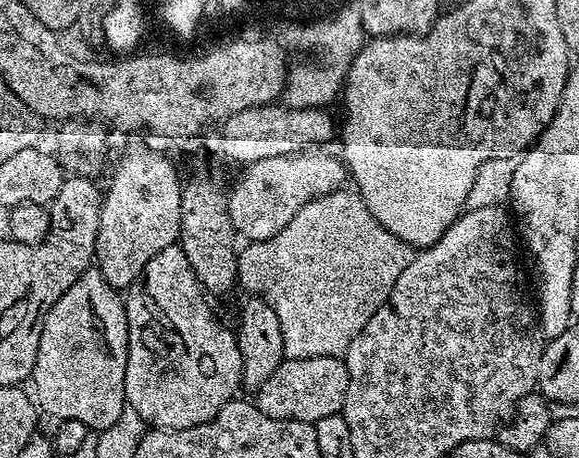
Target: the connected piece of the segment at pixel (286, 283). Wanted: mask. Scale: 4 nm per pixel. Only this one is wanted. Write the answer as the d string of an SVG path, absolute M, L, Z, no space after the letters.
M342 188L305 203L305 207L293 215L285 231L264 241L244 244L238 254L238 288L243 288L244 294L263 297L265 303L273 307L285 339L284 358L313 359L346 354L361 327L365 327L365 323L369 323L369 319L373 319L376 311L387 302L393 283L397 283L401 271L405 271L411 262L413 249L373 217L358 193Z

